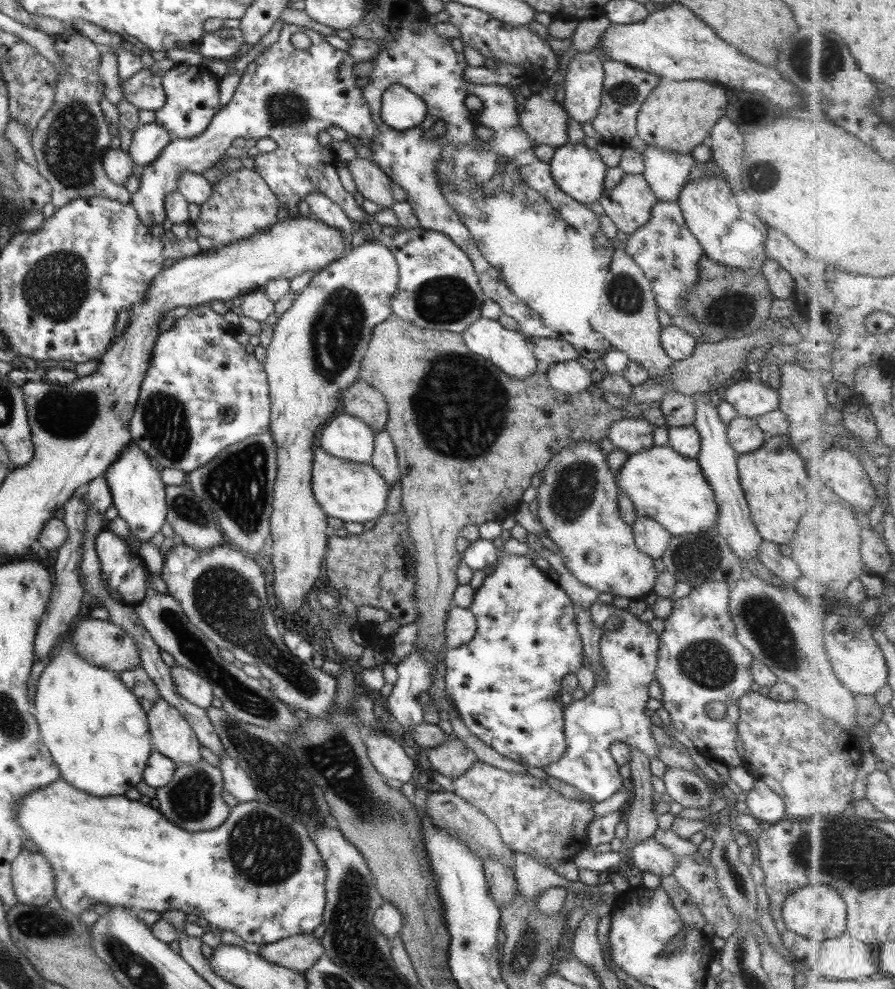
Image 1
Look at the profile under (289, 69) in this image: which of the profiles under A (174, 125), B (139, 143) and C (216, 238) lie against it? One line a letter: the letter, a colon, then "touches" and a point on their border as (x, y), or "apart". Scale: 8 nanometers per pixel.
A: touches (200, 132)
B: touches (156, 156)
C: touches (266, 185)

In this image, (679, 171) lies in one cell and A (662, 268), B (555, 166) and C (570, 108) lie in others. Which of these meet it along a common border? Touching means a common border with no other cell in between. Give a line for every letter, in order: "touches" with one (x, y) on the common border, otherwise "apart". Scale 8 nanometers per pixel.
A: touches (666, 200)
B: apart
C: apart

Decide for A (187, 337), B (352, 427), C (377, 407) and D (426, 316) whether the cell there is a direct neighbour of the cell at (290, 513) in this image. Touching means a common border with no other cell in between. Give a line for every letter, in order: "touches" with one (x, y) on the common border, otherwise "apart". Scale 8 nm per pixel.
A: touches (267, 394)
B: touches (320, 428)
C: touches (346, 385)
D: touches (397, 276)

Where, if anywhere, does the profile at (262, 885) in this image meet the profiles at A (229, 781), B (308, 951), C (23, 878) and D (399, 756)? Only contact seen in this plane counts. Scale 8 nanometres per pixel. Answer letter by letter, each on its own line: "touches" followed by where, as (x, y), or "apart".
A: touches (246, 801)
B: touches (285, 937)
C: touches (49, 866)
D: apart

